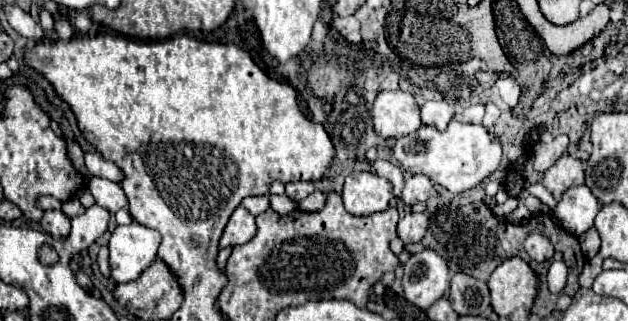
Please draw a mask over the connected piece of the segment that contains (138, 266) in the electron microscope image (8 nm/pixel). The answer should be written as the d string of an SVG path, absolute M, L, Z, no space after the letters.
M139 222L117 226L109 238L109 264L117 284L137 280L147 270L161 242L161 234Z

